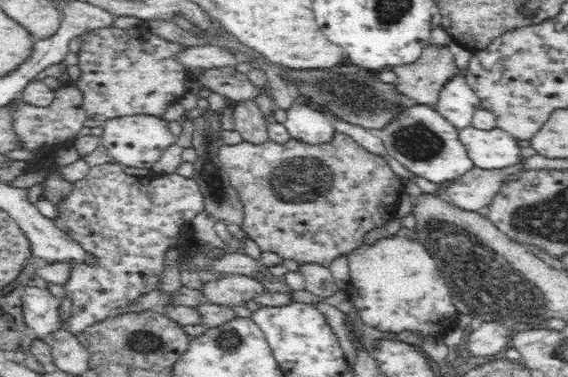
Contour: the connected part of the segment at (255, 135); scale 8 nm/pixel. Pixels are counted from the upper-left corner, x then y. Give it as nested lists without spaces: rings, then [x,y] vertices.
[[[251,101],[236,103],[234,129],[237,130],[245,143],[251,145],[265,145],[271,139],[269,124],[259,107]]]

